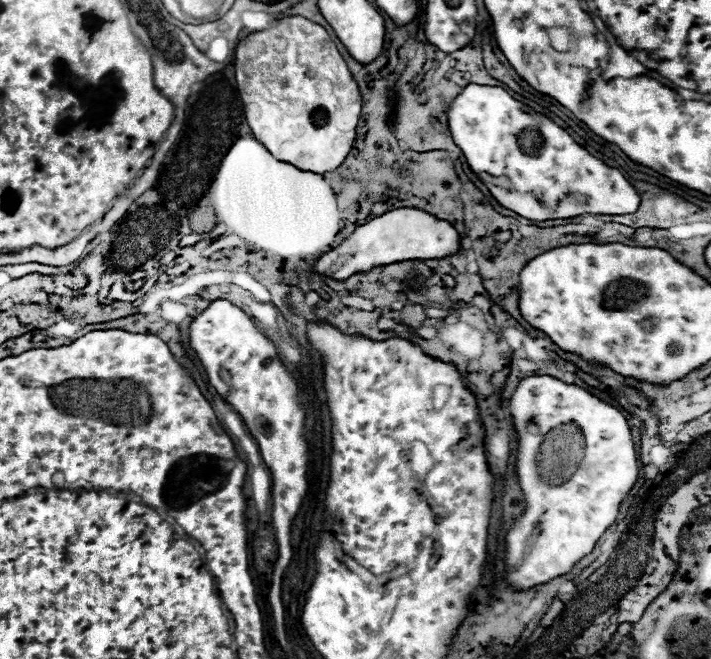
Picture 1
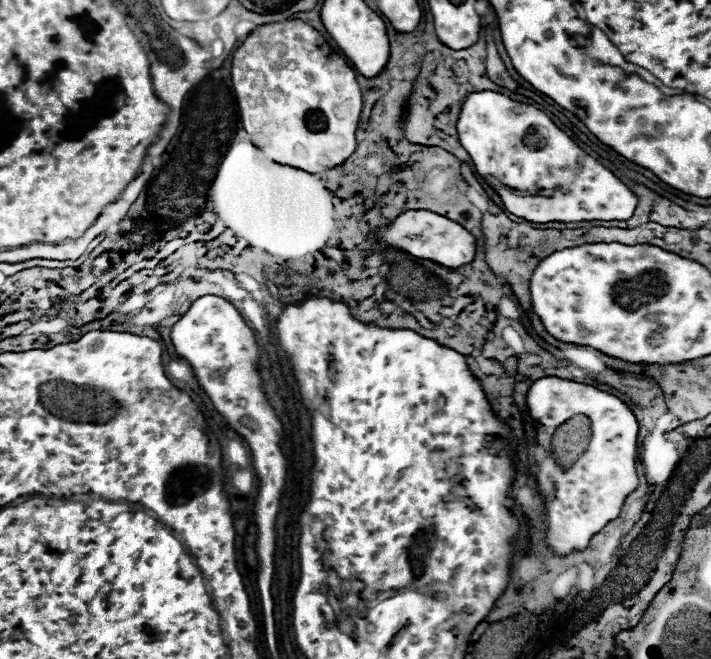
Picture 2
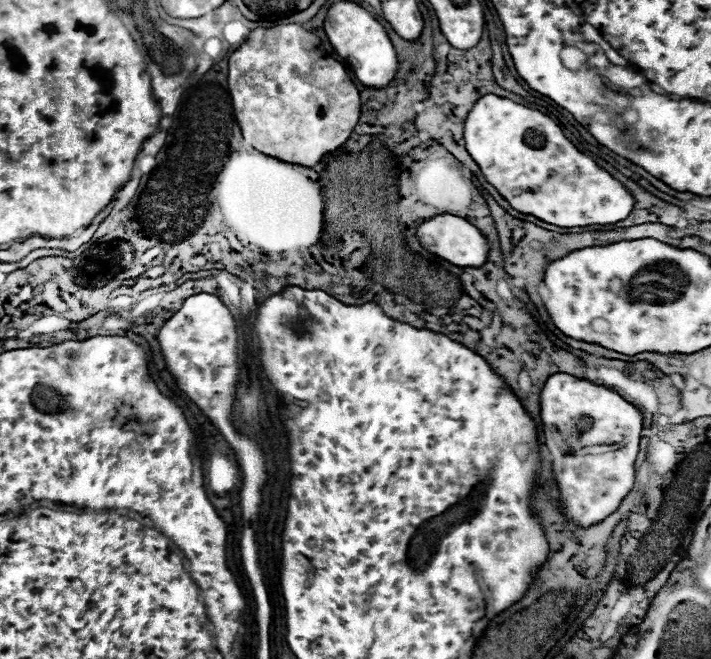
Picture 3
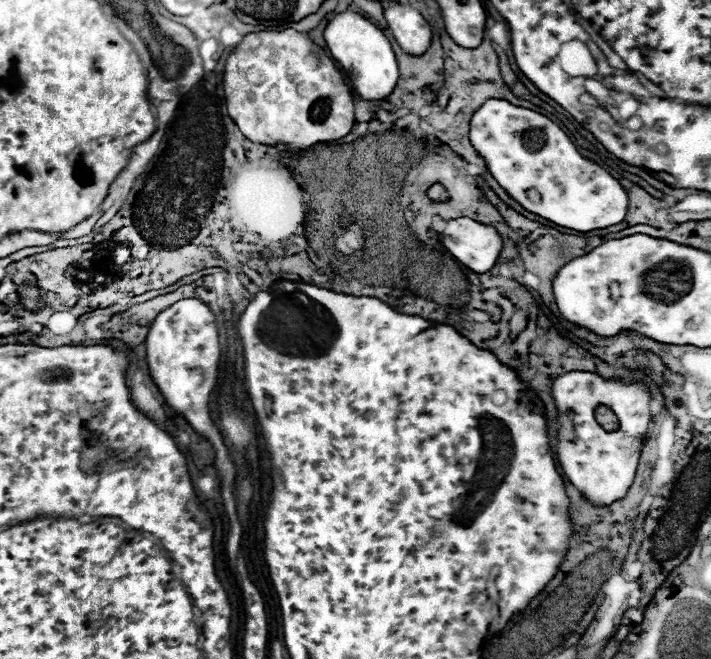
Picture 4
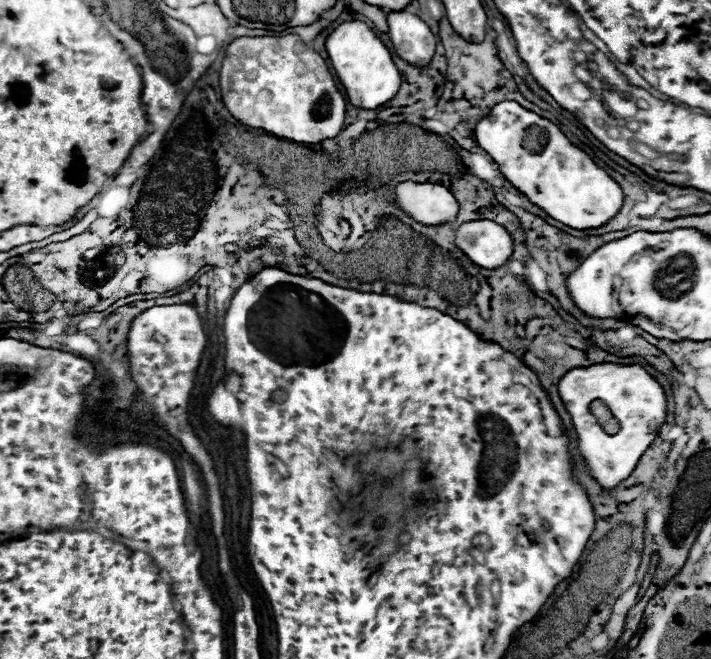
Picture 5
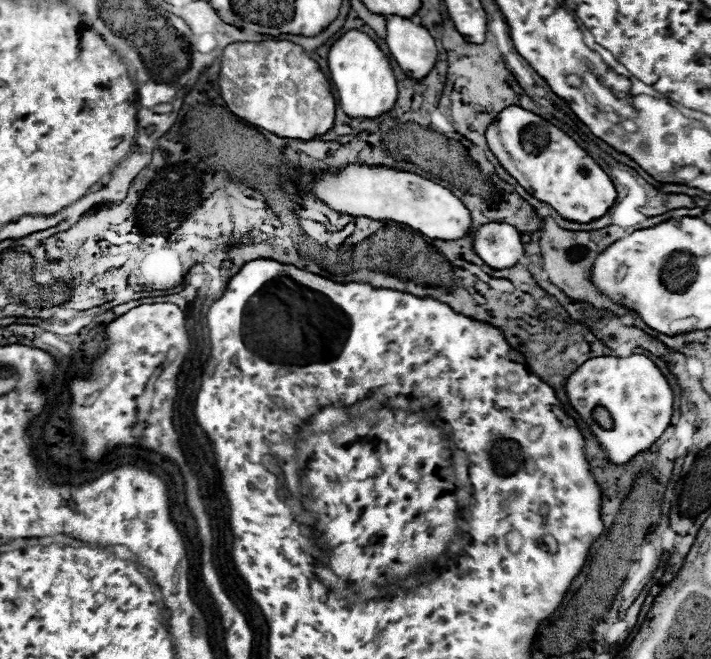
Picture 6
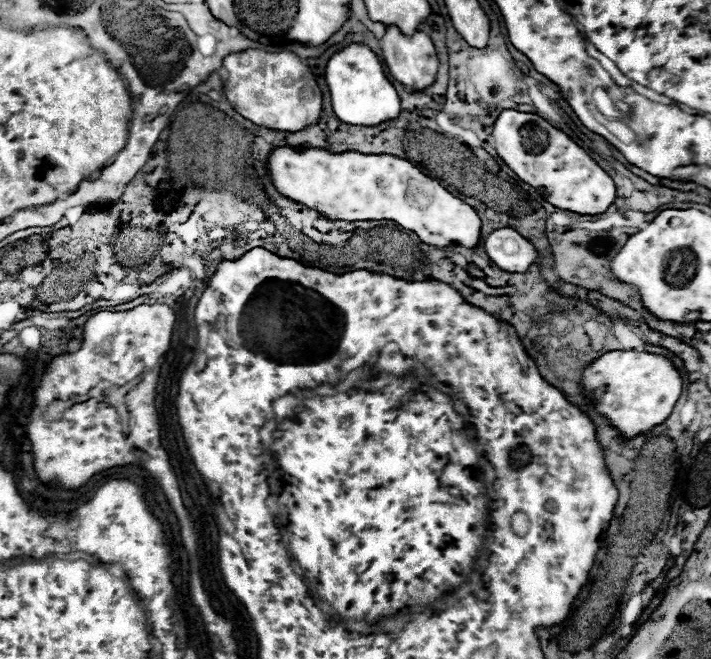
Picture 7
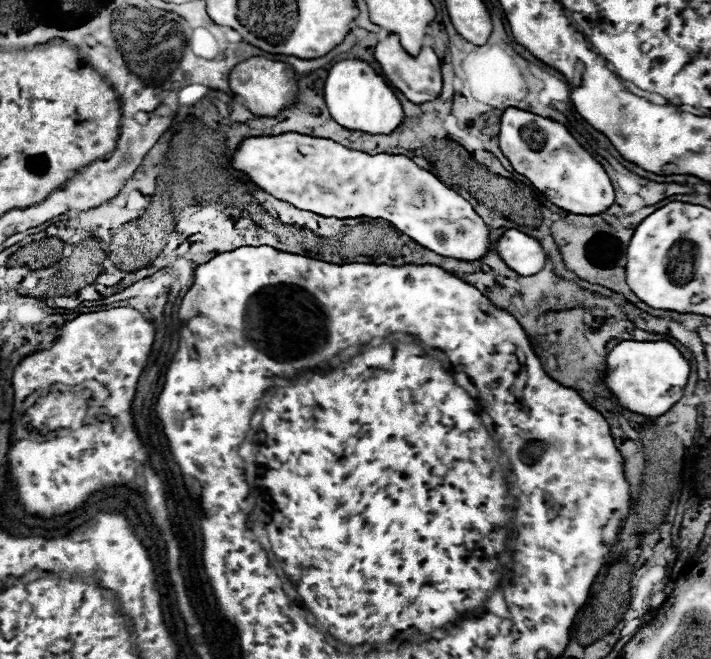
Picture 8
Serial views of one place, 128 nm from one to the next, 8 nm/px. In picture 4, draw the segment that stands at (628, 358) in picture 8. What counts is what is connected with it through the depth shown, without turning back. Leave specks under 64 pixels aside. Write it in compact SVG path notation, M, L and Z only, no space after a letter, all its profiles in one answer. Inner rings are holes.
M566 372L552 384L552 396L560 412L558 432L558 460L566 478L594 504L612 504L626 496L644 446L646 430L652 422L650 400L652 394L644 382L624 382L614 378L602 378L596 372ZM598 404L608 406L620 422L616 432L606 432L594 418Z

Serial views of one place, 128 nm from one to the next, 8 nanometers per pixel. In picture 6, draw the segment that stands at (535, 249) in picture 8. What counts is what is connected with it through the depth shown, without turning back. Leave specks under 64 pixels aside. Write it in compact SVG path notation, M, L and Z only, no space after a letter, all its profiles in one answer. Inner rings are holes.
M490 222L472 234L474 252L496 270L512 268L524 256L520 232L510 224Z

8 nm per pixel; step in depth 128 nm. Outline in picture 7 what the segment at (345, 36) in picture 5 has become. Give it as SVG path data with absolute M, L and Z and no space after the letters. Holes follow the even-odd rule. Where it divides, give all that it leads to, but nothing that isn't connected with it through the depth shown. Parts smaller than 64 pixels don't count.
M350 44L344 50L340 50L338 54L334 54L326 66L326 84L328 84L332 110L334 110L336 118L344 124L382 124L382 120L394 120L400 114L400 98L398 98L392 82L386 78L378 56L368 46Z

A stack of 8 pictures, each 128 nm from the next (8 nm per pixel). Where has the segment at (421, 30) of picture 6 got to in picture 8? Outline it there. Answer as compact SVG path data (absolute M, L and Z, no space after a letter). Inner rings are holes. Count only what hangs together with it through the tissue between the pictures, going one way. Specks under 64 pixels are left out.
M390 34L386 40L378 42L376 52L374 52L376 62L380 64L384 76L414 104L424 104L424 102L432 102L440 96L442 92L442 72L440 72L440 60L436 56L436 52L430 46L424 46L420 50L420 54L416 58L408 56L406 50L402 48L402 44L398 42L398 36Z

